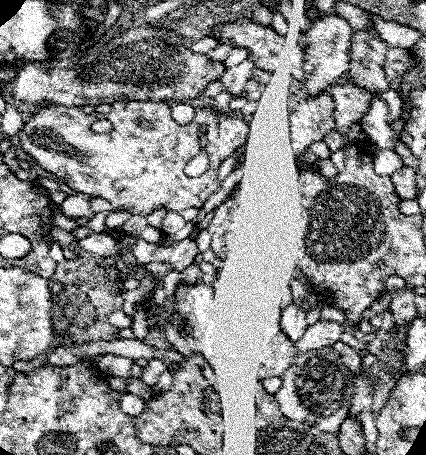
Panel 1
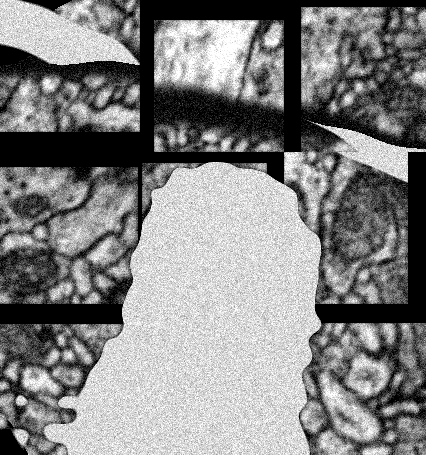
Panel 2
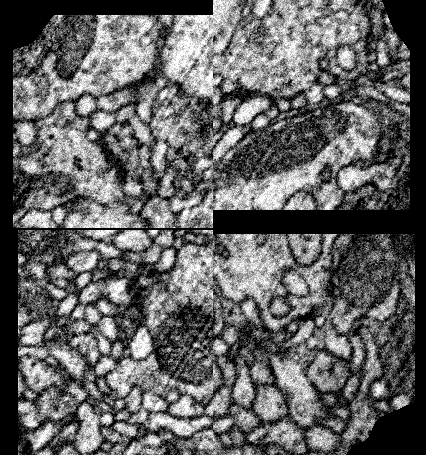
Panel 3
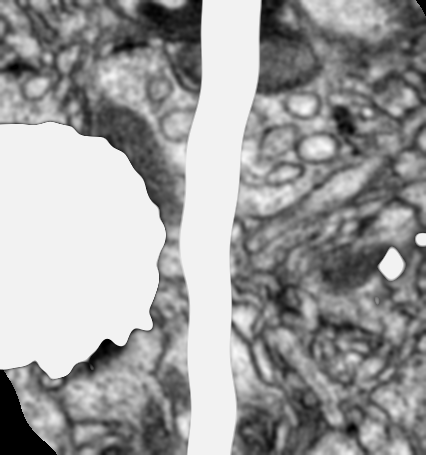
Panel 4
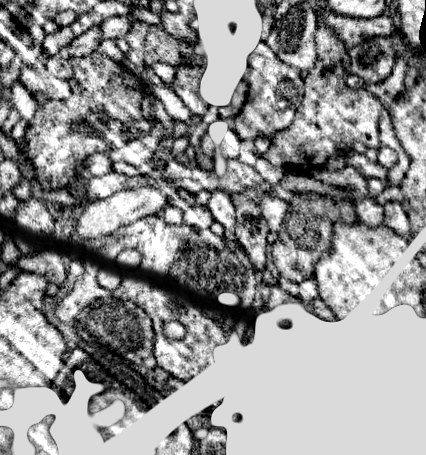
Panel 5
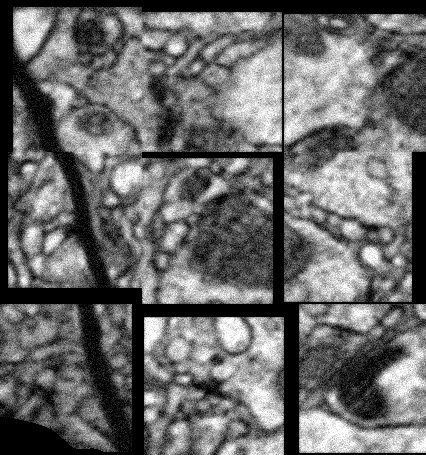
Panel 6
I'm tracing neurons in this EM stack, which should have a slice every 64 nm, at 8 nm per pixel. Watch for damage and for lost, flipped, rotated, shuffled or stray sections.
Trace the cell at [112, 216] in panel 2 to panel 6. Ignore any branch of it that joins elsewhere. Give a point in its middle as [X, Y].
[92, 135]

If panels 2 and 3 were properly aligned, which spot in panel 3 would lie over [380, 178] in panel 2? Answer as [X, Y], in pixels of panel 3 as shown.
[391, 196]

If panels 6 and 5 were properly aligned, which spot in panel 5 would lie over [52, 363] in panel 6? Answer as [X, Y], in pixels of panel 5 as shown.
[3, 94]

